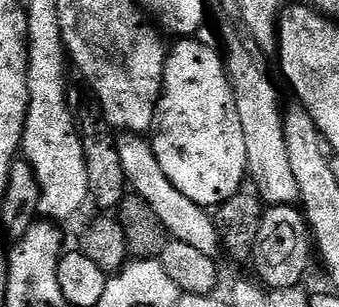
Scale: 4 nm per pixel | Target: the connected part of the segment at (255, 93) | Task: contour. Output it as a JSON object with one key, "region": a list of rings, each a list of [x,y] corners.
{"region":[[[234,42],[224,50],[224,65],[234,90],[236,112],[240,112],[240,128],[244,128],[244,148],[249,181],[259,198],[266,204],[294,204],[298,202],[300,188],[296,184],[292,167],[288,165],[288,144],[284,144],[283,107],[278,107],[278,96],[265,76],[258,71],[250,54]]]}

